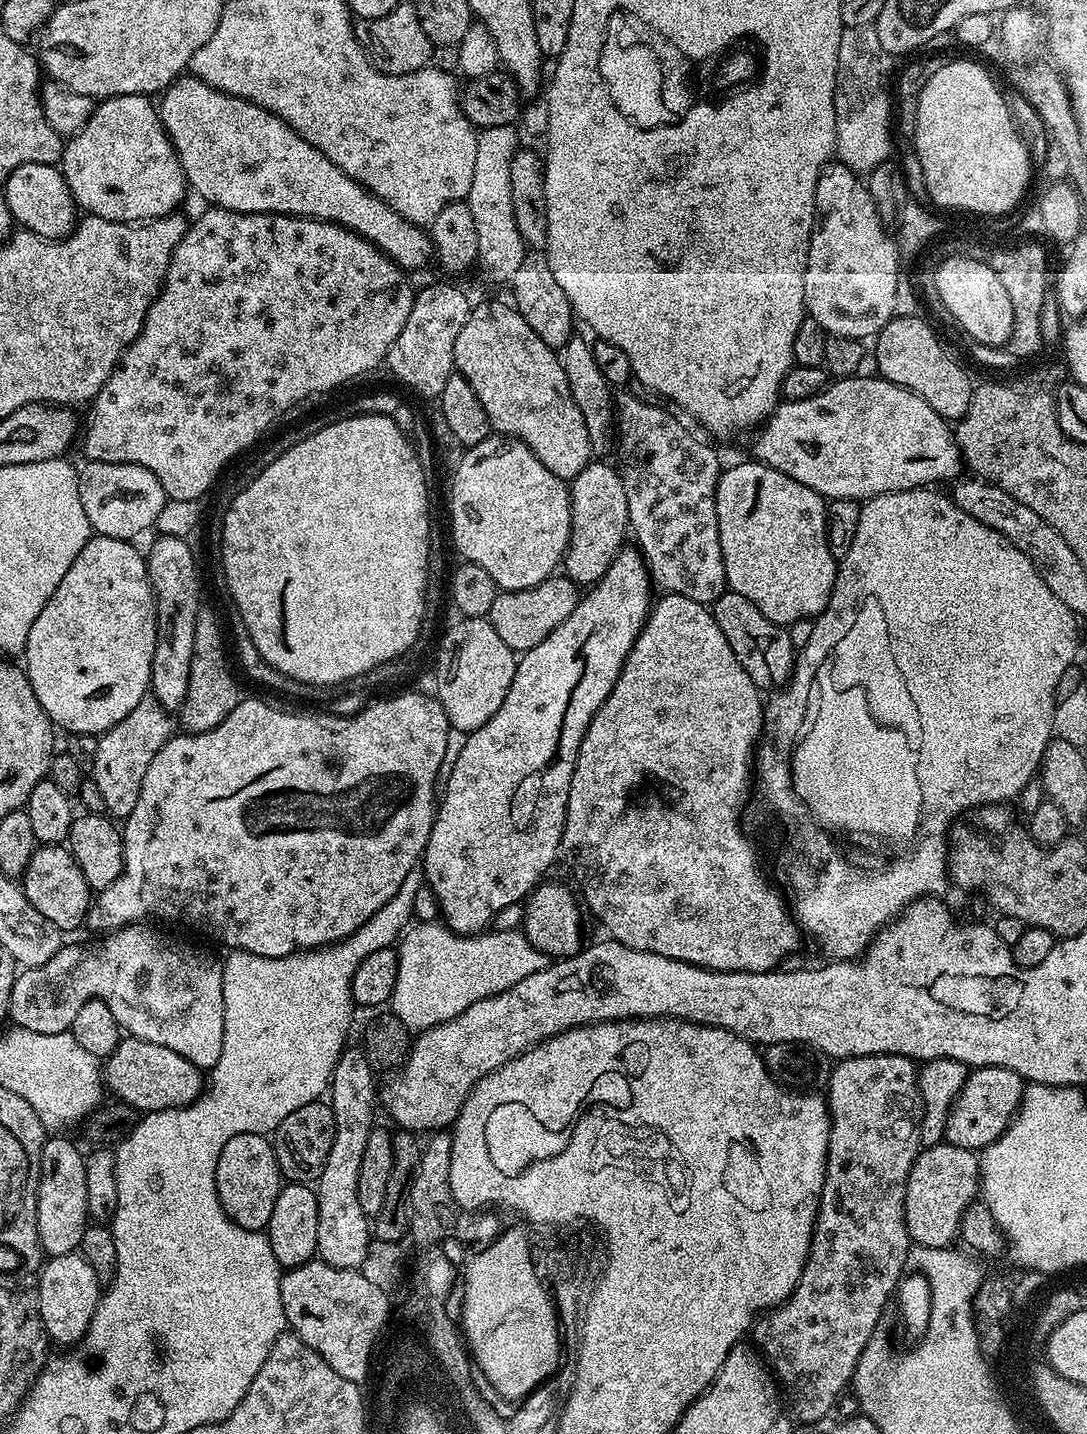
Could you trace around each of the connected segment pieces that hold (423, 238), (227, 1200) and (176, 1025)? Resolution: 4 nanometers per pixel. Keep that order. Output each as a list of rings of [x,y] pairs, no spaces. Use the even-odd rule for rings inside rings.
[[[184,74],[164,89],[158,100],[160,121],[171,140],[176,157],[184,171],[189,189],[205,200],[205,205],[234,210],[235,212],[277,212],[279,216],[304,216],[308,220],[326,220],[341,224],[351,232],[365,236],[381,248],[399,268],[411,270],[424,264],[424,252],[433,251],[429,233],[421,225],[411,224],[373,192],[350,178],[322,150],[310,146],[290,125],[270,114],[262,106],[237,96],[226,94],[194,75]]]
[[[247,1132],[238,1134],[238,1138],[230,1138],[230,1142],[222,1146],[222,1154],[218,1154],[216,1189],[226,1214],[235,1224],[251,1232],[267,1229],[281,1187],[276,1151],[268,1136]]]
[[[147,923],[127,924],[124,928],[109,931],[94,946],[80,944],[61,945],[54,958],[40,967],[24,968],[16,977],[11,988],[8,1007],[9,1021],[15,1026],[33,1030],[40,1034],[58,1034],[69,1031],[75,1015],[86,1001],[101,1000],[110,1007],[116,1024],[129,1037],[154,1042],[154,1046],[166,1046],[174,1054],[182,1054],[186,1062],[195,1068],[211,1070],[222,1058],[226,1010],[222,998],[222,974],[224,965],[208,952],[183,944],[172,936],[163,936]]]

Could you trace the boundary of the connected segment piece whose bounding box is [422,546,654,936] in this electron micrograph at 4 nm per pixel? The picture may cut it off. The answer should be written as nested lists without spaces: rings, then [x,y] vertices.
[[[632,546],[621,548],[620,553],[613,558],[610,570],[606,570],[604,577],[581,595],[578,606],[574,606],[574,614],[570,614],[570,618],[566,618],[566,622],[562,622],[562,626],[558,626],[558,630],[554,630],[554,634],[547,636],[543,642],[538,642],[538,646],[534,646],[534,650],[523,653],[517,659],[514,682],[510,682],[510,690],[506,690],[506,698],[502,702],[502,706],[498,706],[498,714],[494,714],[494,718],[490,718],[490,722],[486,722],[486,726],[468,733],[466,746],[458,754],[458,760],[454,762],[453,770],[446,778],[448,789],[445,792],[443,789],[442,795],[439,797],[436,820],[432,824],[428,845],[422,857],[422,876],[427,887],[431,888],[433,894],[437,896],[439,915],[442,917],[443,923],[458,935],[474,936],[483,933],[495,921],[496,915],[502,910],[506,910],[506,906],[521,903],[525,898],[531,896],[537,884],[547,877],[544,875],[551,870],[556,856],[558,860],[561,855],[560,839],[564,833],[564,823],[566,822],[570,782],[574,778],[574,766],[578,758],[578,750],[582,746],[582,738],[586,734],[594,714],[598,714],[602,702],[606,702],[610,690],[614,690],[614,682],[618,682],[622,666],[626,662],[638,634],[643,630],[644,623],[648,621],[648,614],[654,603],[652,588],[654,589],[654,581],[643,555]]]

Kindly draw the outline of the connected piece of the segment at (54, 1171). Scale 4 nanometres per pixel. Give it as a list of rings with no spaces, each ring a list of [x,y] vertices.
[[[52,1134],[40,1147],[40,1181],[36,1195],[38,1238],[45,1257],[65,1256],[76,1252],[82,1234],[90,1227],[86,1198],[86,1156],[79,1152],[64,1134]]]

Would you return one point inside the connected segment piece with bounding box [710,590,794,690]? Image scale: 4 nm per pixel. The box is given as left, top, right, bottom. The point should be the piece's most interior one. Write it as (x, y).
(764, 648)

